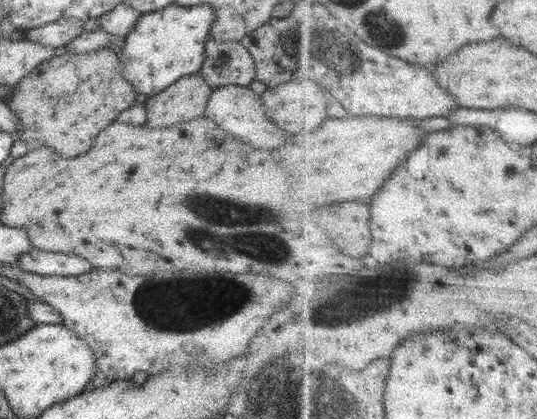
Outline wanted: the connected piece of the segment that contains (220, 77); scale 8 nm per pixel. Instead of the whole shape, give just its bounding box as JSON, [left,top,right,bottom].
[198,40,255,88]

